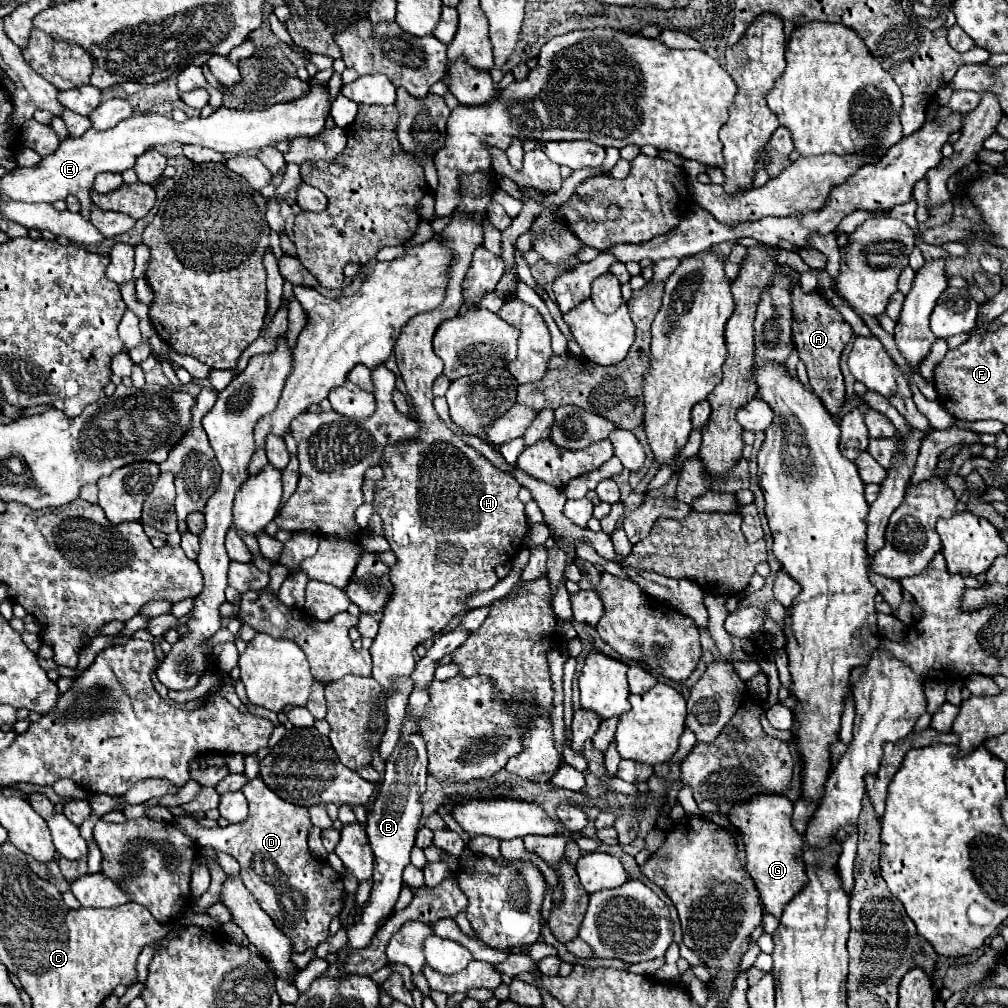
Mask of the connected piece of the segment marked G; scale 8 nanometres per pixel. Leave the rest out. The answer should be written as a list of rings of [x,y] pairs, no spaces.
[[[756,796],[748,804],[738,804],[728,814],[730,822],[744,836],[746,870],[752,876],[764,910],[780,920],[784,906],[808,884],[802,860],[804,838],[792,828],[792,802],[786,796]]]

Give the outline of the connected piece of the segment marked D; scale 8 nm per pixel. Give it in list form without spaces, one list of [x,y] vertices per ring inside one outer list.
[[[250,780],[242,794],[248,800],[250,814],[244,824],[230,824],[226,828],[200,828],[196,818],[182,816],[174,824],[200,846],[212,846],[234,856],[240,864],[240,878],[254,894],[260,908],[274,920],[274,924],[292,936],[296,952],[316,948],[330,932],[330,920],[342,910],[344,888],[340,876],[328,868],[324,860],[312,856],[308,848],[308,832],[312,828],[310,812],[304,806],[294,806],[280,800],[262,780]]]

